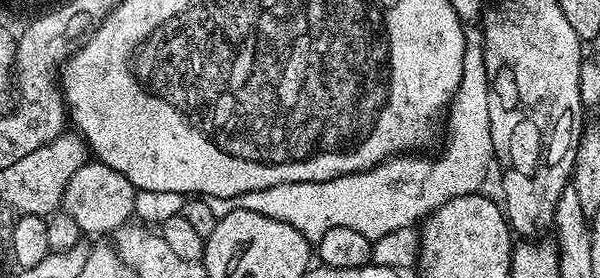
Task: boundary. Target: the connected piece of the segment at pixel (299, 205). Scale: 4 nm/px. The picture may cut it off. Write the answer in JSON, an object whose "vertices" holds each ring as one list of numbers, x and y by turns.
{"vertices":[[468,25,464,29,464,72,446,112,448,136,440,159,419,159,419,154,404,153,357,175,270,185,270,189,235,195,231,206,282,221,298,229,312,245,320,242,326,229,338,229,338,225,358,229,362,237,374,240,394,233,394,229,419,224,446,201,459,195,477,194,487,181,488,170,494,167,487,95,483,30]]}

